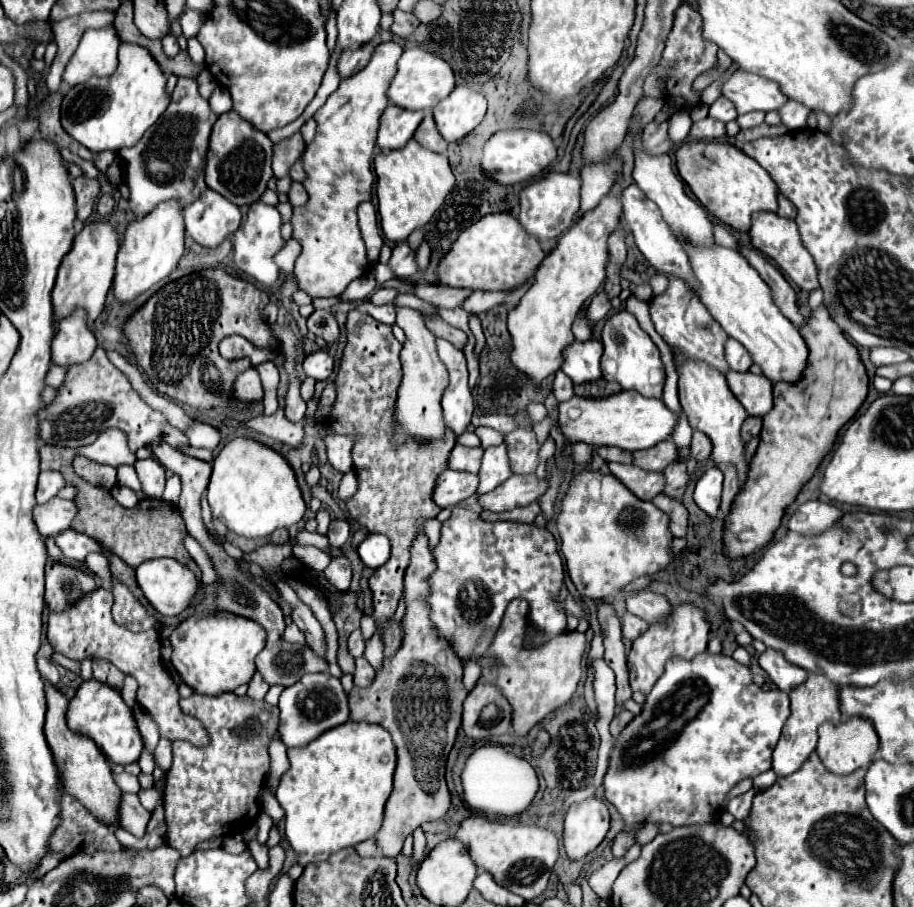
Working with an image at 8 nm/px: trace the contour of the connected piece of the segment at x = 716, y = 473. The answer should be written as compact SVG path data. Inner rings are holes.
M710 467L700 481L696 483L696 491L694 491L694 501L696 505L708 513L710 517L718 515L720 509L720 497L722 497L722 481L724 475L718 467Z

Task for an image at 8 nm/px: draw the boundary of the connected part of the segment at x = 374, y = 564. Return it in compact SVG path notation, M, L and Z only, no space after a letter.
M380 533L368 535L358 547L358 555L360 555L360 559L362 559L362 563L366 567L378 569L390 557L390 541L384 535L380 535Z

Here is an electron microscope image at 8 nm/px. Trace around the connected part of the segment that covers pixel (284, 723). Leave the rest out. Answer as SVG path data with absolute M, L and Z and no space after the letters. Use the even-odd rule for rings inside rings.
M330 673L304 675L294 685L286 687L280 695L280 735L286 747L304 747L320 733L348 721L348 699L340 679Z

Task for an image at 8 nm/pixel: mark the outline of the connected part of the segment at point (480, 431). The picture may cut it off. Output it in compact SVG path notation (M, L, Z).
M478 427L478 429L476 429L476 435L478 435L480 441L482 441L482 449L500 445L500 443L504 441L504 435L498 433L498 431L492 429L492 427Z

